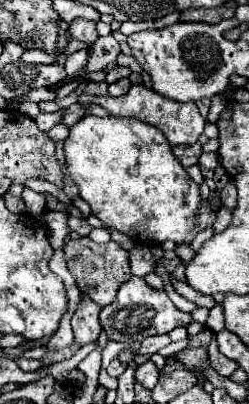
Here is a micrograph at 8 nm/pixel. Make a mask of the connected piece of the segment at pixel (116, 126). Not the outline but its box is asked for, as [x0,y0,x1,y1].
[63,114,215,244]

